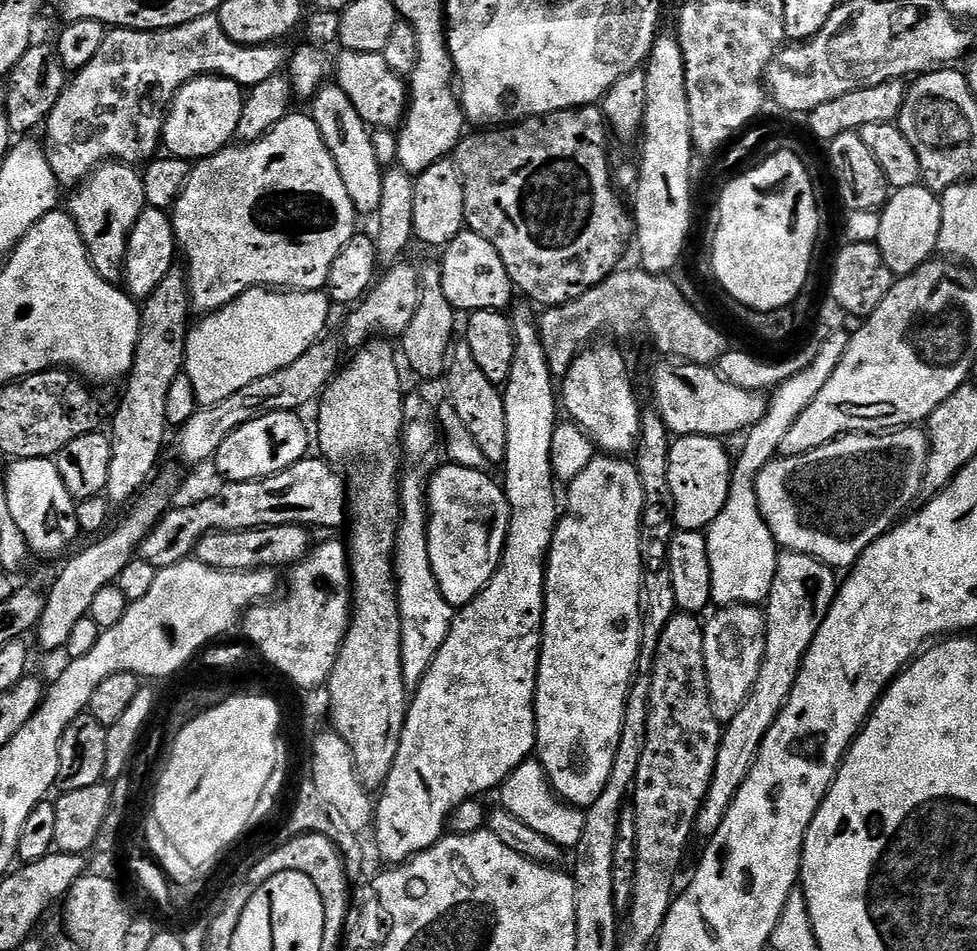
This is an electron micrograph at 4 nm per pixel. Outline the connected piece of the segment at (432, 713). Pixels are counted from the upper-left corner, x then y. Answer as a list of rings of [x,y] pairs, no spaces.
[[[520,308],[516,313],[511,313],[512,333],[516,339],[514,350],[514,366],[510,366],[510,378],[502,385],[504,393],[504,405],[506,406],[506,458],[502,465],[504,480],[502,487],[504,496],[508,499],[508,533],[504,543],[504,553],[500,555],[500,564],[496,572],[490,578],[488,585],[482,589],[469,604],[464,605],[455,613],[452,625],[446,640],[438,650],[437,656],[433,658],[432,665],[426,670],[420,685],[411,693],[410,703],[405,714],[404,729],[401,741],[398,745],[397,757],[393,760],[393,768],[386,778],[382,791],[374,804],[374,829],[376,828],[376,848],[380,856],[385,860],[385,865],[399,866],[412,859],[413,856],[430,850],[442,839],[446,832],[448,816],[462,802],[479,797],[480,792],[488,792],[499,789],[500,785],[510,773],[514,771],[523,760],[529,759],[536,750],[536,679],[538,678],[538,666],[540,665],[540,638],[544,631],[544,569],[548,563],[548,552],[552,548],[552,539],[556,533],[558,523],[558,511],[556,512],[557,481],[552,475],[552,443],[554,442],[554,430],[558,423],[556,408],[558,412],[558,388],[554,383],[554,377],[550,366],[546,362],[546,350],[542,350],[542,340],[538,320],[535,315],[531,316],[526,309]]]

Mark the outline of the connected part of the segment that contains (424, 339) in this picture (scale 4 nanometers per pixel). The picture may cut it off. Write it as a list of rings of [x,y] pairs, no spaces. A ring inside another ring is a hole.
[[[435,267],[428,268],[419,273],[420,278],[420,305],[418,314],[414,314],[414,322],[402,337],[404,352],[402,348],[402,360],[412,367],[412,372],[416,376],[421,376],[424,380],[439,381],[443,377],[448,366],[448,352],[452,349],[456,332],[456,319],[458,313],[456,309],[446,302],[446,294],[442,294],[440,285],[440,273]]]

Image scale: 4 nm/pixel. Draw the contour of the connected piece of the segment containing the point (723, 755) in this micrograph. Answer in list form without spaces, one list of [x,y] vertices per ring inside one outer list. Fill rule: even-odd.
[[[787,550],[777,555],[774,586],[770,586],[766,601],[768,629],[764,661],[758,670],[758,682],[754,682],[742,710],[734,714],[720,737],[718,762],[714,766],[704,804],[696,816],[695,831],[699,835],[701,832],[704,838],[711,838],[718,826],[722,826],[722,818],[726,818],[726,810],[730,810],[730,802],[734,802],[742,782],[746,782],[746,774],[750,774],[754,758],[762,746],[762,738],[766,738],[770,726],[774,726],[782,706],[786,706],[790,690],[794,690],[794,682],[798,678],[800,663],[804,661],[806,650],[810,650],[810,642],[814,642],[814,634],[818,634],[836,597],[836,576],[830,565],[813,556]]]

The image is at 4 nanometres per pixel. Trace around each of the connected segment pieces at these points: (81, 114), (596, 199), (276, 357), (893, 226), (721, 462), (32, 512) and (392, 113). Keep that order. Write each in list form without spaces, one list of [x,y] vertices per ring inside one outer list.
[[[216,14],[194,18],[194,22],[186,22],[177,28],[163,28],[157,32],[143,32],[133,28],[112,28],[105,31],[98,54],[94,54],[88,65],[65,83],[58,102],[54,102],[54,110],[50,110],[43,125],[42,147],[46,162],[50,162],[50,170],[54,170],[54,178],[58,178],[62,186],[76,186],[95,168],[100,167],[102,162],[123,162],[136,166],[139,165],[139,160],[151,161],[162,148],[164,117],[168,106],[186,82],[190,82],[195,76],[225,76],[245,90],[253,88],[258,86],[258,82],[266,82],[266,78],[285,71],[289,60],[284,46],[280,42],[234,42],[226,34],[226,30],[222,30],[219,15]]]
[[[599,107],[567,108],[561,112],[551,112],[545,116],[530,116],[527,120],[521,120],[514,124],[499,128],[480,130],[478,134],[469,133],[461,137],[459,143],[453,149],[452,161],[459,172],[459,178],[463,188],[463,212],[465,225],[469,231],[479,234],[494,246],[498,251],[502,262],[506,265],[506,274],[510,274],[513,289],[524,296],[529,296],[534,303],[544,308],[557,308],[559,304],[570,302],[586,290],[598,286],[611,272],[621,267],[620,259],[624,251],[630,248],[630,241],[634,236],[634,220],[626,209],[620,205],[614,189],[608,185],[608,156],[604,153],[604,136],[606,132],[604,113]]]
[[[251,288],[225,308],[205,315],[201,319],[204,321],[189,331],[184,355],[184,372],[190,382],[194,382],[197,405],[207,406],[222,402],[230,398],[230,394],[238,394],[242,386],[250,386],[250,382],[258,382],[258,378],[266,378],[266,374],[274,374],[274,370],[282,370],[282,366],[290,366],[290,362],[302,358],[302,354],[306,354],[306,350],[310,350],[310,346],[325,335],[328,308],[330,309],[330,301],[323,291]]]
[[[923,183],[905,188],[895,189],[889,195],[888,203],[880,212],[880,225],[878,226],[878,238],[875,240],[880,247],[882,258],[886,258],[886,266],[890,266],[893,277],[909,276],[918,266],[922,266],[927,260],[933,259],[937,251],[938,230],[942,228],[942,206],[937,193],[925,188]]]
[[[681,436],[673,439],[670,450],[670,494],[674,524],[681,532],[704,532],[722,514],[730,494],[733,457],[714,436]]]
[[[17,460],[9,463],[7,469],[6,494],[10,498],[10,514],[14,514],[14,522],[18,522],[22,534],[26,534],[29,549],[40,556],[56,556],[64,551],[67,553],[67,548],[75,542],[76,536],[81,535],[81,530],[76,517],[77,501],[66,490],[55,463],[47,460]]]
[[[344,50],[339,54],[334,83],[354,102],[354,110],[358,110],[364,123],[372,130],[399,129],[406,114],[406,84],[402,77],[386,66],[386,58],[381,53]]]

